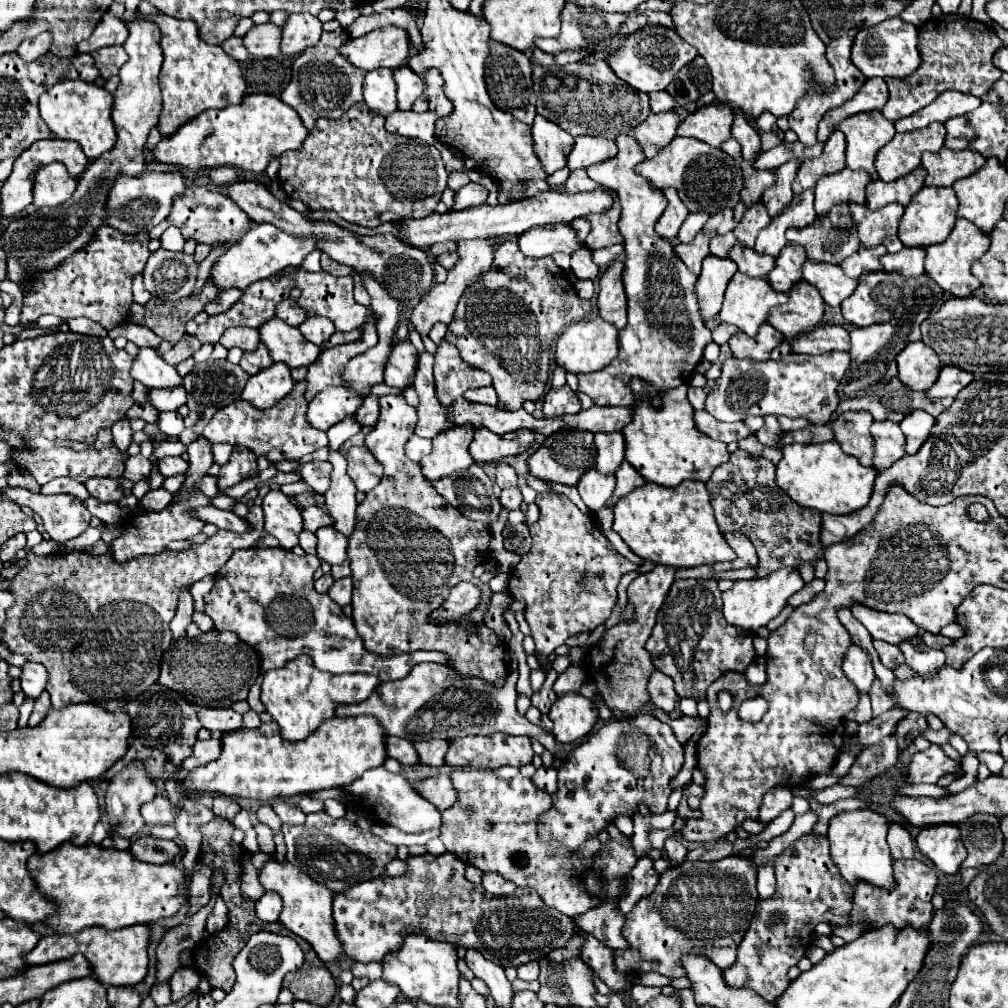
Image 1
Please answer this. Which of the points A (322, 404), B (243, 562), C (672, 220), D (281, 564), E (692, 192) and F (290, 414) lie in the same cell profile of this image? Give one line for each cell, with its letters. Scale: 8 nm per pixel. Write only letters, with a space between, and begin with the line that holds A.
A
B D
C
E
F

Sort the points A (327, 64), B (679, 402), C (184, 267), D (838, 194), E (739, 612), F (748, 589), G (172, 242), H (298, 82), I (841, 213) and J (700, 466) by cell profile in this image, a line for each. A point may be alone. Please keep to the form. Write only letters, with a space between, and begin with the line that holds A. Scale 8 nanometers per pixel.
A H
B J
C
D
E F
G
I

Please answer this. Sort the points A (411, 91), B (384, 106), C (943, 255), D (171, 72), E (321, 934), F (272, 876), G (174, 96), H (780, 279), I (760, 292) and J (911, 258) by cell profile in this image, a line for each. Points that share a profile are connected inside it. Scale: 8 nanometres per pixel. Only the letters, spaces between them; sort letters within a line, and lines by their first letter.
A
B
C
D G
E F
H
I
J

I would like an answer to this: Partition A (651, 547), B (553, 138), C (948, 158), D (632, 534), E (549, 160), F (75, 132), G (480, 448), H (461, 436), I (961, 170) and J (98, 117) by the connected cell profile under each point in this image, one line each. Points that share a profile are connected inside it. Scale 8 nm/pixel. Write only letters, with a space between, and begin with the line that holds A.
A D
B E
C I
F J
G
H

